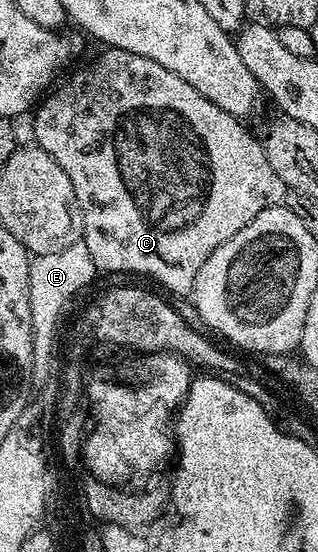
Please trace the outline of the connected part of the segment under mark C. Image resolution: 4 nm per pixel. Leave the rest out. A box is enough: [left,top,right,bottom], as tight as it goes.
[32,47,286,296]

